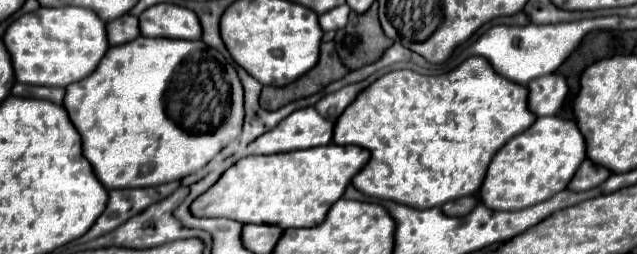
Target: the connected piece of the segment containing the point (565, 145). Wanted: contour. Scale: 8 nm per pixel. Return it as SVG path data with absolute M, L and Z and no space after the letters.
M557 116L537 118L523 134L511 138L489 164L485 182L479 190L481 202L493 210L521 210L537 202L549 200L565 190L581 162L587 158L585 138L575 120Z

